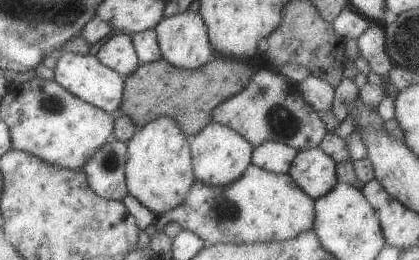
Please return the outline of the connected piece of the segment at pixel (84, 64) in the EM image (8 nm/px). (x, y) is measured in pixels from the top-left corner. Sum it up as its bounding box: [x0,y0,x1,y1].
[53,51,125,115]

